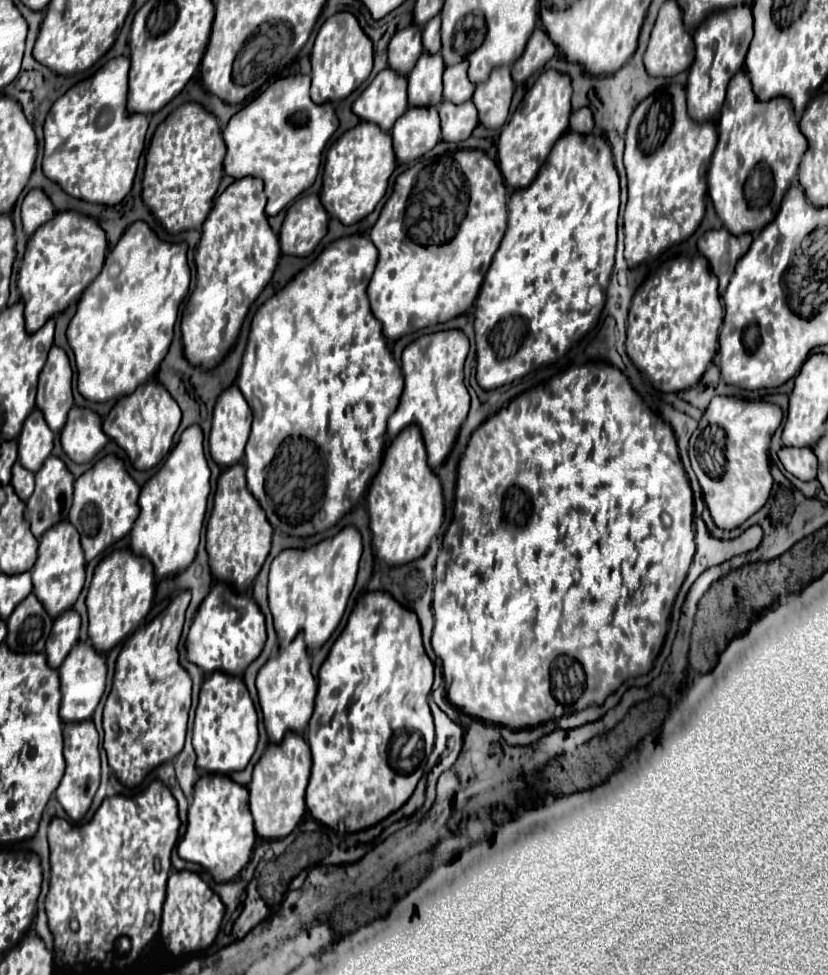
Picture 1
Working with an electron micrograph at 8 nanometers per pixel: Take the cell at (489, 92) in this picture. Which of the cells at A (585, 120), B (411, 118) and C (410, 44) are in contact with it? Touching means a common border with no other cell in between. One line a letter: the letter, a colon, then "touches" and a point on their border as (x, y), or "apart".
A: apart
B: apart
C: apart

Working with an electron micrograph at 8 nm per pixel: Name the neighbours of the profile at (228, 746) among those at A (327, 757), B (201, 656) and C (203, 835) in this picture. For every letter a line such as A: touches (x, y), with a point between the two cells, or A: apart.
A: apart
B: touches (224, 672)
C: touches (215, 773)

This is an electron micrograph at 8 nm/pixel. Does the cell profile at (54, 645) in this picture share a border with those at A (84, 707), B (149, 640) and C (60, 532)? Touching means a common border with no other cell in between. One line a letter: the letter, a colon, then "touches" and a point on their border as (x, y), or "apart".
A: touches (67, 654)
B: apart
C: touches (63, 612)

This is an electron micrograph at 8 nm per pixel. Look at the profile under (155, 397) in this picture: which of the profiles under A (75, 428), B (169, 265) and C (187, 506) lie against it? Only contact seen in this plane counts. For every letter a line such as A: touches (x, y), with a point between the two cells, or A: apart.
A: touches (103, 429)
B: touches (135, 389)
C: touches (168, 454)

